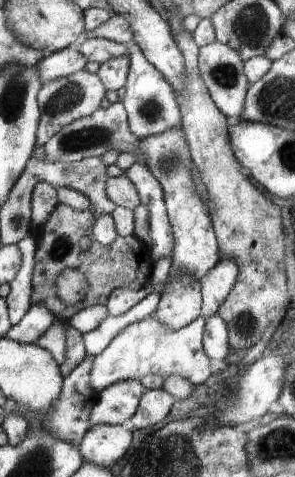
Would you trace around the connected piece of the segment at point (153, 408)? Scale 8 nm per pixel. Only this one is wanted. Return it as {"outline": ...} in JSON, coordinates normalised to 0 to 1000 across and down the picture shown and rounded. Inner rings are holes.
{"outline":[[[549,813],[492,818],[475,830],[464,860],[451,866],[444,891],[458,901],[512,897],[539,887],[576,862],[593,836]]]}

